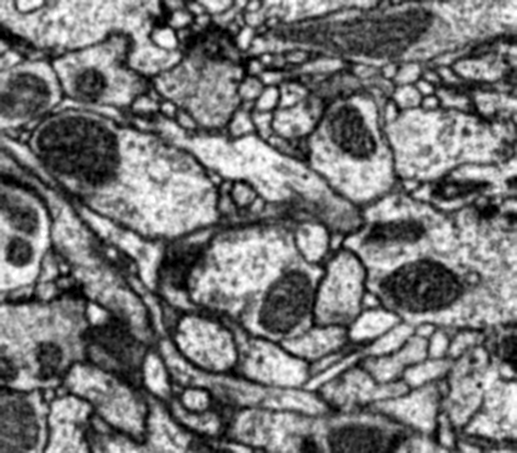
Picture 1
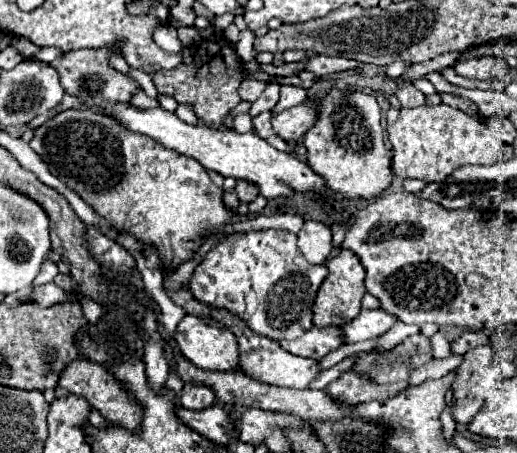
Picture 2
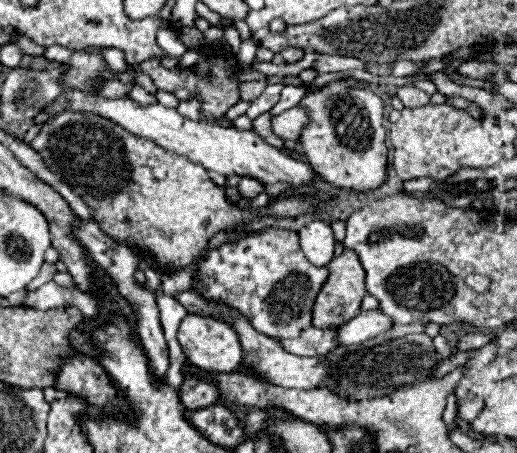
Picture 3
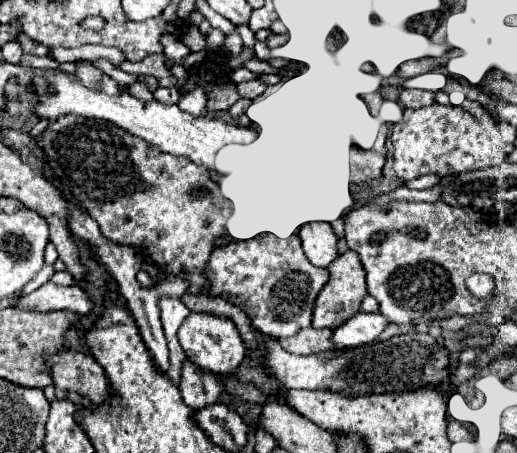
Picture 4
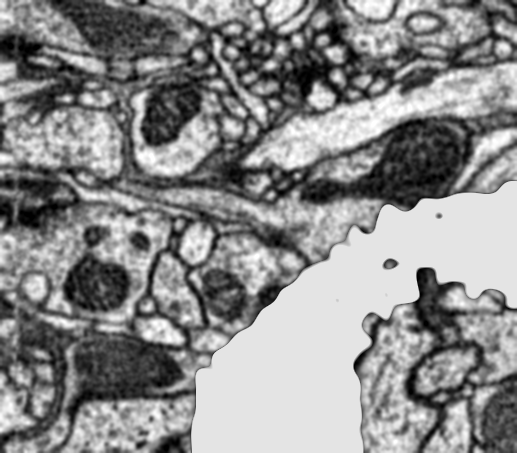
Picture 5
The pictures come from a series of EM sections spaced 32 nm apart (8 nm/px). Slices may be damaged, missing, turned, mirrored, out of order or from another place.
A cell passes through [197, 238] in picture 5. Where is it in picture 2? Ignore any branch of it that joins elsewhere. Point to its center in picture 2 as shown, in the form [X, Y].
[315, 241]

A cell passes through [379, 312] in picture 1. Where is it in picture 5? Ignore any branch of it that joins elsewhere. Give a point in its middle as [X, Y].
[156, 330]

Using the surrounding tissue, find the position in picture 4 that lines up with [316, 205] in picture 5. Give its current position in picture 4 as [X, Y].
[200, 205]

